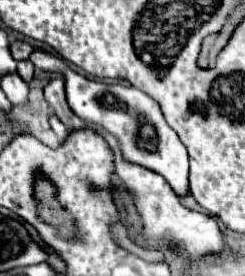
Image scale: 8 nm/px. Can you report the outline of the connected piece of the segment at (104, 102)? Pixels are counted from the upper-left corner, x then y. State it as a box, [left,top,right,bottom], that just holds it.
[31,49,189,197]

